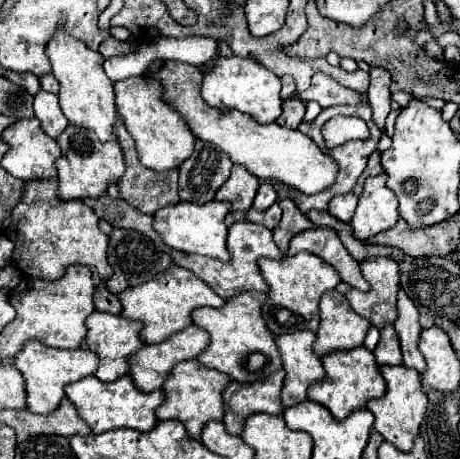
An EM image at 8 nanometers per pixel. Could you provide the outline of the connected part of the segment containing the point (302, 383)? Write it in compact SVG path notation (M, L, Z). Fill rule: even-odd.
M296 331L288 335L278 335L274 341L280 351L280 359L286 371L284 387L280 399L284 407L306 401L306 389L324 379L324 367L320 357L312 351L316 335L312 331Z

